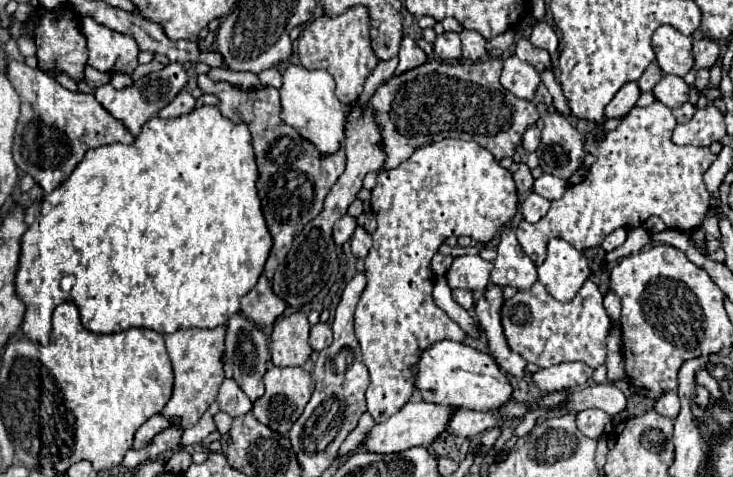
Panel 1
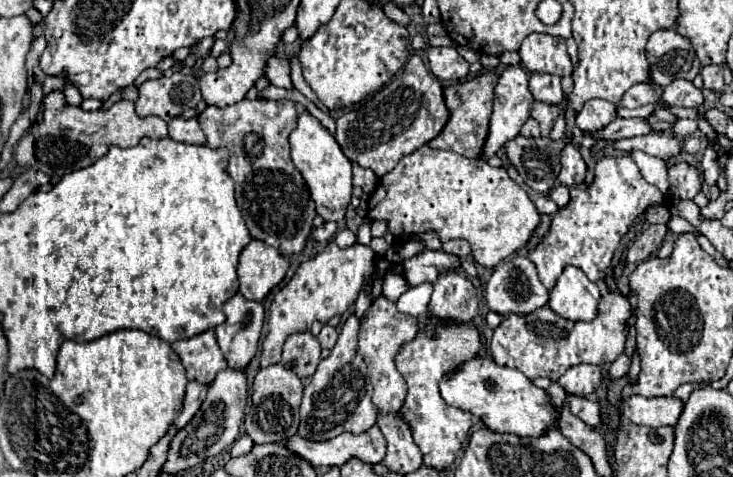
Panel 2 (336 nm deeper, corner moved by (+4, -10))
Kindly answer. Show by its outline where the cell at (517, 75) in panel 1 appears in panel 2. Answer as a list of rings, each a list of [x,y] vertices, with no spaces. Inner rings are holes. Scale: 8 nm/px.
[[[520,65],[506,67],[498,79],[496,93],[494,93],[494,113],[490,117],[490,133],[484,145],[484,159],[496,155],[500,147],[504,147],[510,139],[514,139],[520,133],[520,127],[530,119],[532,105],[534,105],[534,97],[528,89],[528,73]]]

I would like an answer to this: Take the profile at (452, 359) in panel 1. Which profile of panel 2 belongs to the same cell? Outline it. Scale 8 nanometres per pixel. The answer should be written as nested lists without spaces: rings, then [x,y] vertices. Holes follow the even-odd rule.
[[[474,357],[464,361],[456,369],[444,375],[440,381],[442,399],[462,411],[470,411],[480,417],[488,429],[496,433],[514,433],[518,437],[538,437],[554,425],[558,411],[548,403],[544,389],[532,385],[532,381],[516,369],[500,367],[488,357]]]

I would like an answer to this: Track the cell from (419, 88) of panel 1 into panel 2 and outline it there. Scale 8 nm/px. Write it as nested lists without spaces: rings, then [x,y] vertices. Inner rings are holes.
[[[486,71],[486,73],[482,73],[470,81],[458,81],[454,85],[446,87],[444,99],[446,99],[450,119],[444,125],[442,133],[428,143],[428,147],[450,149],[450,151],[464,155],[468,159],[478,159],[482,153],[482,147],[486,143],[486,137],[488,137],[488,123],[490,123],[496,83],[498,83],[498,75],[494,71]]]

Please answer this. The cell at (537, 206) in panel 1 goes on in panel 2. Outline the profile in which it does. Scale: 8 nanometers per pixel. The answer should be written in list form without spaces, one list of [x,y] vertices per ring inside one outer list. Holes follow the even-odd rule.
[[[538,195],[538,199],[534,201],[534,205],[536,205],[538,213],[546,213],[546,215],[552,215],[552,213],[556,213],[556,211],[558,211],[556,203],[554,203],[548,195]]]

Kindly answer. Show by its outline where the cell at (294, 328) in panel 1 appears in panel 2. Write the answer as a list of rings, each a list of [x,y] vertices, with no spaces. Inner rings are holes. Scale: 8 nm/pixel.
[[[310,331],[294,333],[286,339],[282,349],[284,367],[292,369],[298,377],[312,377],[318,363],[320,363],[320,343]]]

